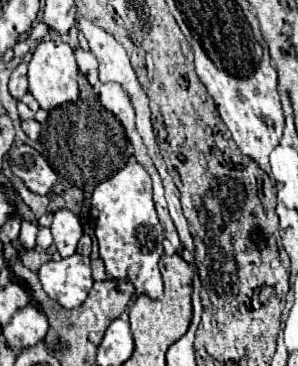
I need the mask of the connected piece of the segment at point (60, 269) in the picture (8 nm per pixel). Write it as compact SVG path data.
M71 255L67 259L49 261L41 265L39 279L45 293L65 309L79 307L93 285L91 261L85 255Z

